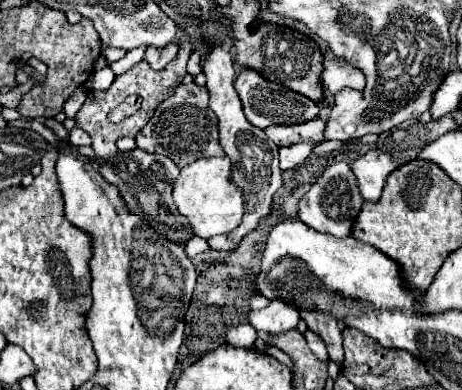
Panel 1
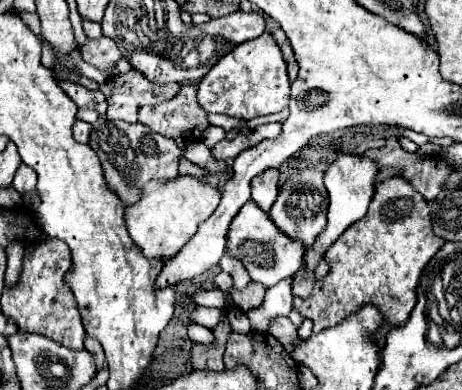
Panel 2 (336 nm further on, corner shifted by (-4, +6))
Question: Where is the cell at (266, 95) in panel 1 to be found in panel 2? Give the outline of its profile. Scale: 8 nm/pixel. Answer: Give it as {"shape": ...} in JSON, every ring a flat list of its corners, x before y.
{"shape":[[266,31,258,39,238,45,224,55,198,83,198,103,208,113,222,113,238,119,254,119,280,113,290,103,290,79,280,47]]}

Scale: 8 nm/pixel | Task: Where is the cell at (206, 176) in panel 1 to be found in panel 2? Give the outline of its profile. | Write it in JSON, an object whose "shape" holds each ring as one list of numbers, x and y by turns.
{"shape":[[178,175,172,181,150,181,142,189,140,201,126,207,126,227,146,257,162,257,166,261,196,235,200,223,214,213,218,203,220,191,192,175]]}

